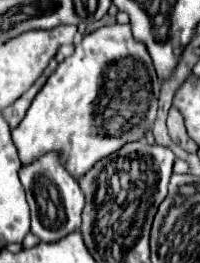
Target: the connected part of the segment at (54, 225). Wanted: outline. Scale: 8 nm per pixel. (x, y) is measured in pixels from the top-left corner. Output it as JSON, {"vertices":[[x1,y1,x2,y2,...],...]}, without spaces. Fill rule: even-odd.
{"vertices":[[48,153,46,157,34,161,34,165,20,169,20,181,26,189,26,201,30,205,30,217,32,217,32,233,44,241,54,243,64,239,66,235,74,233,80,227,80,213,84,207,82,191,78,189,78,181,74,181,66,169,62,169,62,163,54,153]]}

